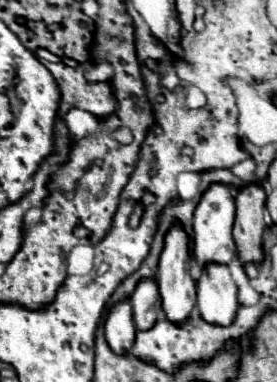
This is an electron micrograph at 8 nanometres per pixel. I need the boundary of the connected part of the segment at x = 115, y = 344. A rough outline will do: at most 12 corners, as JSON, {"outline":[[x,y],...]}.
{"outline":[[127,300],[115,304],[105,322],[105,340],[115,354],[135,342]]}

